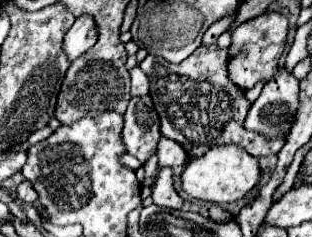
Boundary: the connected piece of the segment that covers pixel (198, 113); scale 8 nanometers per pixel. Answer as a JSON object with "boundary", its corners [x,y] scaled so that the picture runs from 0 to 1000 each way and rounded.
{"boundary":[[[644,190],[606,249],[574,274],[529,257],[522,241],[471,232],[446,283],[478,325],[484,350],[484,418],[516,502],[516,570],[587,612],[599,654],[638,662],[663,629],[689,612],[753,603],[792,629],[811,662],[837,654],[888,654],[913,612],[920,570],[849,586],[837,561],[798,553],[779,536],[785,494],[798,477],[798,426],[785,418],[785,384],[772,384],[734,325],[734,207],[702,207],[689,190]]]}

